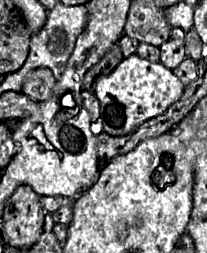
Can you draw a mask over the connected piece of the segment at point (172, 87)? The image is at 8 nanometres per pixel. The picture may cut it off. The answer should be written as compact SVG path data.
M137 53L132 54L96 85L94 93L100 103L96 128L111 136L125 136L151 118L163 114L182 96L184 87L173 71L161 62L153 63Z

